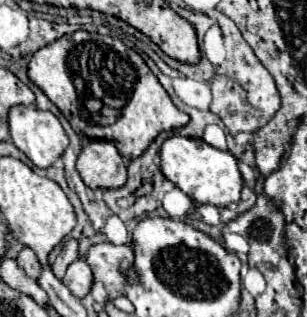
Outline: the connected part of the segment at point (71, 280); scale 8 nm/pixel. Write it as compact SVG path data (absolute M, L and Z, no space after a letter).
M76 260L68 266L62 282L70 288L70 292L76 296L76 298L84 298L90 288L92 288L92 270L88 266L86 260Z

